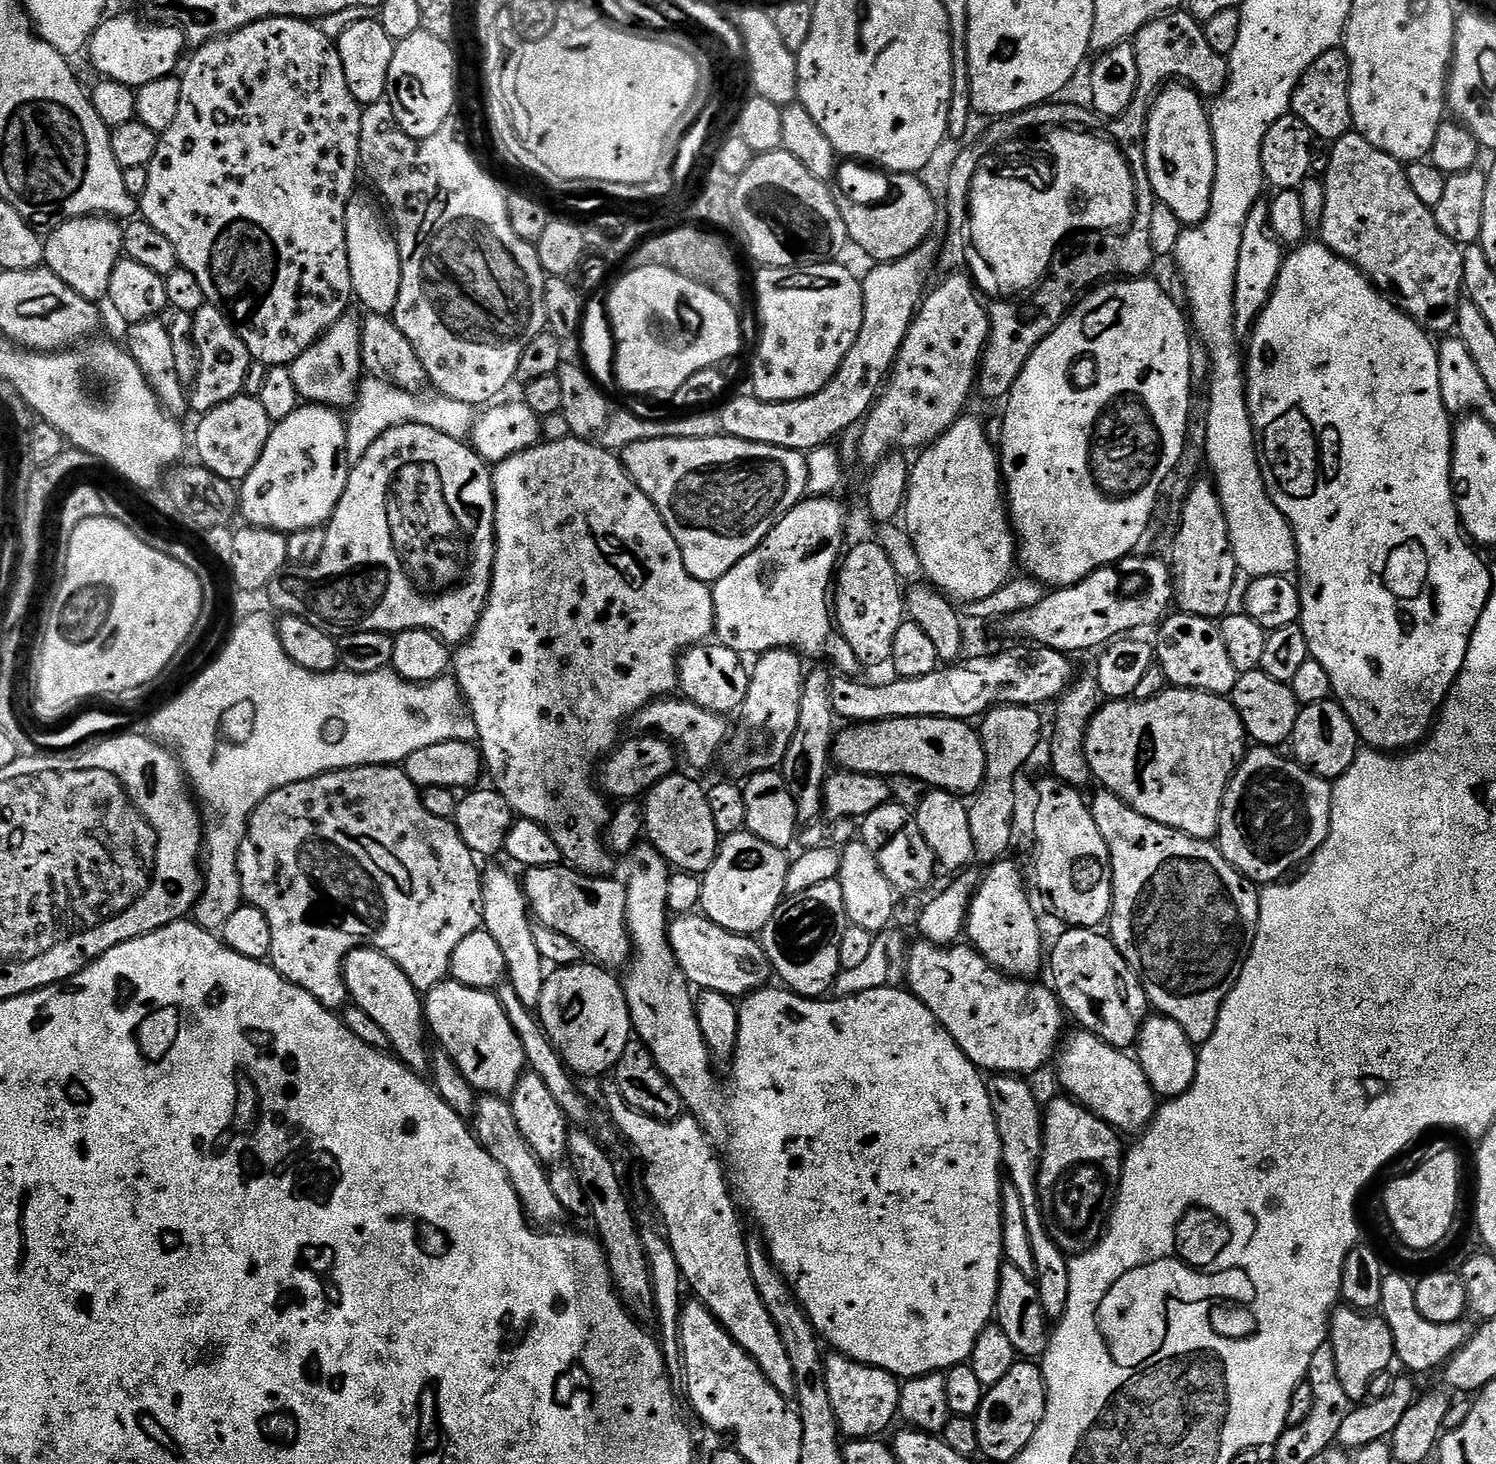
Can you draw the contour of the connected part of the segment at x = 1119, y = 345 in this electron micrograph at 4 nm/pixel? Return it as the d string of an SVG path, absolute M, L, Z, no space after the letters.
M1120 278L1115 282L1104 282L1099 286L1093 287L1077 303L1076 307L1063 317L1055 328L1039 345L1033 350L1029 356L1021 373L1018 374L1017 380L1013 384L1013 388L1008 392L1006 397L1006 405L1008 409L1004 412L1004 429L1000 432L1000 444L998 440L998 455L1000 457L1000 475L1003 480L1002 487L1006 493L1006 503L1010 509L1010 519L1013 529L1016 533L1018 541L1018 564L1022 569L1025 568L1027 575L1031 579L1039 580L1045 586L1051 586L1053 589L1065 588L1071 584L1082 582L1082 578L1086 578L1094 570L1106 568L1115 565L1116 560L1120 560L1123 556L1128 556L1140 544L1140 539L1148 532L1148 527L1152 524L1152 515L1156 512L1156 499L1160 496L1160 487L1168 480L1168 475L1176 468L1176 463L1184 456L1184 443L1188 440L1188 411L1192 408L1192 344L1193 337L1190 335L1190 324L1186 319L1186 312L1183 307L1180 308L1174 301L1168 297L1168 292L1153 278Z

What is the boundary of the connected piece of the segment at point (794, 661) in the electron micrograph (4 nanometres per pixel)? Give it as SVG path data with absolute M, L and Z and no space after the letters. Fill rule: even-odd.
M776 648L773 652L763 653L751 665L748 678L748 689L744 706L739 713L740 725L735 725L734 740L736 736L736 764L744 771L744 774L754 772L766 772L776 770L784 763L784 755L790 746L790 738L794 730L798 730L798 710L802 702L802 690L804 689L804 678L806 675L805 661L801 653L791 648Z

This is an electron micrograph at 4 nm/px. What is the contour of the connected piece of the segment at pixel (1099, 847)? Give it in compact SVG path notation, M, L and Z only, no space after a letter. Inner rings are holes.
M1044 774L1036 784L1036 809L1032 812L1032 832L1036 835L1036 888L1040 891L1040 900L1044 903L1044 908L1056 920L1061 920L1062 925L1068 928L1089 928L1099 929L1100 923L1107 921L1112 914L1112 858L1108 854L1106 838L1102 838L1102 830L1098 830L1098 822L1094 822L1089 801L1083 800L1081 789L1074 788L1064 780L1059 780L1057 776Z

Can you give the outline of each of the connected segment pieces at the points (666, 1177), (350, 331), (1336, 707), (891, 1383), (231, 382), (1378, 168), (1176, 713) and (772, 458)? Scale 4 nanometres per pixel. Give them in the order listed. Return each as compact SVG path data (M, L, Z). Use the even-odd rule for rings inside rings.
M609 1092L608 1112L617 1130L636 1147L644 1163L644 1184L653 1206L664 1219L663 1231L680 1267L683 1283L692 1287L691 1295L712 1311L726 1334L760 1367L766 1382L778 1394L795 1397L794 1366L790 1366L786 1346L778 1338L774 1318L770 1318L766 1306L762 1306L762 1298L758 1298L748 1265L748 1240L740 1229L741 1213L730 1191L721 1157L691 1114L682 1114L676 1120L655 1120L635 1112L619 1092Z
M346 314L338 318L338 322L326 329L290 366L301 401L326 404L337 410L347 409L355 401L364 363L360 353L361 317L352 315Z
M1329 698L1322 702L1305 704L1294 722L1291 748L1293 752L1291 755L1297 764L1301 764L1303 768L1324 780L1334 782L1354 762L1358 751L1356 727L1352 725L1350 718L1335 699Z
M828 1354L824 1357L824 1373L826 1374L826 1390L830 1393L830 1406L834 1406L836 1421L840 1427L841 1437L848 1440L867 1440L879 1437L897 1419L900 1410L901 1381L891 1376L886 1370L875 1368L869 1364L859 1364L849 1356Z
M206 303L202 310L194 313L193 340L196 343L199 364L196 380L190 387L190 408L193 413L196 411L196 414L203 414L214 410L214 406L222 406L222 402L230 402L230 398L244 392L244 379L253 358L246 350L242 338L238 338L236 327L228 315L213 304Z
M1355 130L1331 148L1332 157L1324 172L1322 242L1360 269L1381 292L1391 294L1398 307L1425 332L1451 333L1464 292L1461 245L1440 232L1435 211L1414 195L1401 161L1370 146Z
M1173 688L1149 700L1108 700L1092 715L1086 758L1093 777L1137 812L1187 836L1211 841L1220 831L1220 807L1236 765L1244 758L1246 733L1231 699L1189 688Z
M723 434L711 436L710 438L654 438L653 440L634 442L630 446L623 448L622 459L624 461L624 469L630 474L630 478L642 490L642 494L646 494L646 498L650 498L650 502L654 502L658 514L662 514L662 522L666 522L670 534L674 534L674 542L678 542L678 546L682 550L682 562L686 566L686 570L694 578L698 578L709 586L722 579L735 564L742 562L742 558L746 558L746 554L750 554L755 550L764 541L766 534L770 534L772 527L794 505L805 499L806 493L809 491L808 461L805 453L786 450L785 448L770 446L769 444L746 442L742 438L734 438L733 436L725 436Z

